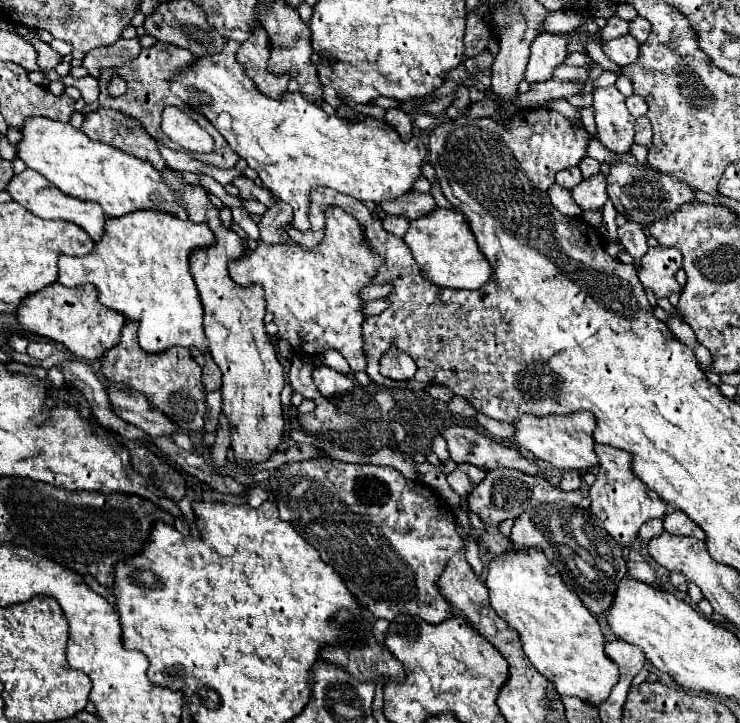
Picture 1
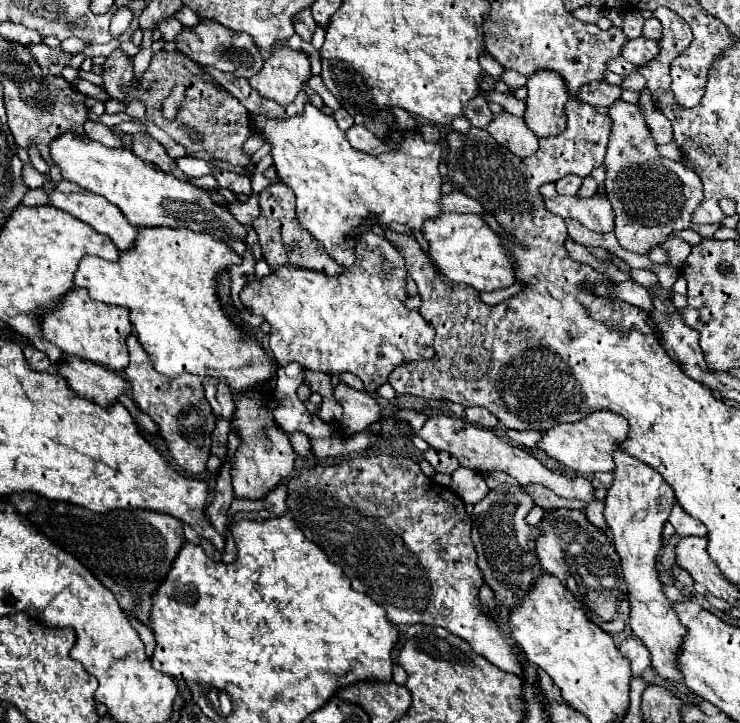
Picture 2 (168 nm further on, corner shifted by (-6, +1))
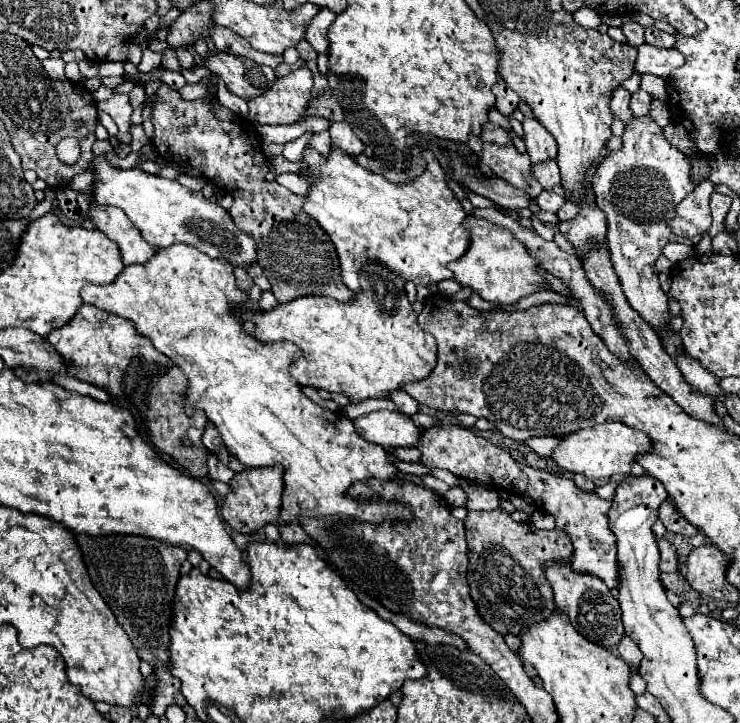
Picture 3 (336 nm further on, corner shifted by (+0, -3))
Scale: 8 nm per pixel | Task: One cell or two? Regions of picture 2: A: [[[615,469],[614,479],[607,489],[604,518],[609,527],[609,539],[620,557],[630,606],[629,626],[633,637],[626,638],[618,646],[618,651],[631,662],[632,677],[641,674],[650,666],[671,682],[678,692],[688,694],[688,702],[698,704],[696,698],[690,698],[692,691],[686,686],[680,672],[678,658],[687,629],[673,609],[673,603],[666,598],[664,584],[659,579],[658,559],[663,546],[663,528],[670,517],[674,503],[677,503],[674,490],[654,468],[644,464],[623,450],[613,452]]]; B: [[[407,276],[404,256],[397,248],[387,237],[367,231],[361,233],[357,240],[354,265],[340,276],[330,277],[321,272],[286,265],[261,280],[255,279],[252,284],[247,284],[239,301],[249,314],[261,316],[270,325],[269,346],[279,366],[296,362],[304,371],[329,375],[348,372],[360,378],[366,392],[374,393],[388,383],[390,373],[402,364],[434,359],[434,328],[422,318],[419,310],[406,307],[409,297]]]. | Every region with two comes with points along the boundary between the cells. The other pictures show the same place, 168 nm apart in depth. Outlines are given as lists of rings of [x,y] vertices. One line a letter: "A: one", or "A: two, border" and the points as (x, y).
A: two, border (633, 637), (637, 637), (644, 644), (649, 652), (651, 665)
B: one

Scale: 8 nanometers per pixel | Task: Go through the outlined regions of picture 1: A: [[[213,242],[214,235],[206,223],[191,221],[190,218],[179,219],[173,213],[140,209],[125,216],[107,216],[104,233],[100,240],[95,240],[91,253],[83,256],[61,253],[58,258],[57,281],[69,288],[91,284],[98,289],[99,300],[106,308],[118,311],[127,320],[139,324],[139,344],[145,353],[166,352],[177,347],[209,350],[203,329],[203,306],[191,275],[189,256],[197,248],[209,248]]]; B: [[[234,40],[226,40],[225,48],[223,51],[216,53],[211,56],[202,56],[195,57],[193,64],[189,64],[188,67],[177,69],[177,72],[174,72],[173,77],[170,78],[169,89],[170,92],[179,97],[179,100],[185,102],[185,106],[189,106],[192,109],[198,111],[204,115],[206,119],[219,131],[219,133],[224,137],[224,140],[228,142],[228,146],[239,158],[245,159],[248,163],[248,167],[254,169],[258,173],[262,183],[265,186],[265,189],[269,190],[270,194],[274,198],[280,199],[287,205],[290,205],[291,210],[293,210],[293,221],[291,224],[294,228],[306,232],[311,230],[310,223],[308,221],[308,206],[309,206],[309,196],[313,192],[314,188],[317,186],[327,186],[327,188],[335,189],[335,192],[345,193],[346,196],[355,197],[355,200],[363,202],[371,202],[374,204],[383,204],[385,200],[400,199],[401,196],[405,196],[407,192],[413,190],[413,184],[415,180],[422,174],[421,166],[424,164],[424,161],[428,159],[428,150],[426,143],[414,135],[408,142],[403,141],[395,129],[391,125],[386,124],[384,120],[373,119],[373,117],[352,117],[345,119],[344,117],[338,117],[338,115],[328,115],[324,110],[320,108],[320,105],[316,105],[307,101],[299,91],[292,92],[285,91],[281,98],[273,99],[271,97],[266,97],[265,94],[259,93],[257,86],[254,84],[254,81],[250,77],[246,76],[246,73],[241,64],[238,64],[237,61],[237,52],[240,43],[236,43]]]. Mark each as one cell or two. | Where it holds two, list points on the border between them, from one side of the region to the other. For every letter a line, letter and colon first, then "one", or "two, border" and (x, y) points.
A: one
B: one

